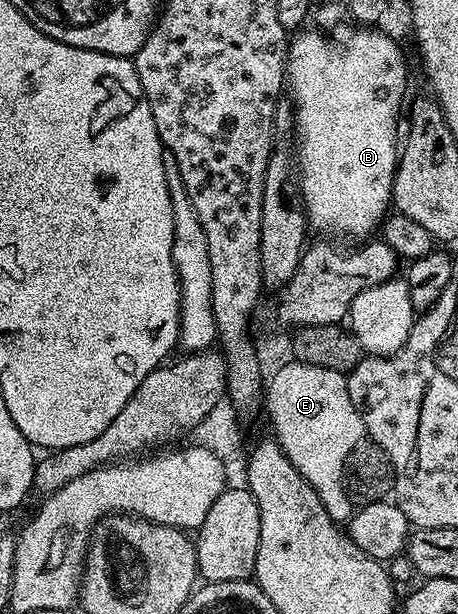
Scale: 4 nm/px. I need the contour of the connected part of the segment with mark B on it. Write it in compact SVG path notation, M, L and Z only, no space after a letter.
M363 26L348 38L347 44L338 44L330 40L330 35L322 31L307 32L303 30L290 41L287 49L287 62L285 65L285 80L289 85L289 96L293 101L293 133L299 143L299 156L297 152L297 175L299 177L299 194L303 197L303 206L307 210L307 223L312 229L319 232L328 232L331 236L348 236L348 241L363 242L374 237L380 231L381 225L389 215L393 204L391 191L395 181L395 168L399 165L401 151L401 128L399 132L399 111L403 108L403 99L408 95L409 88L399 88L399 76L409 76L409 68L391 68L391 72L379 72L375 64L409 64L408 57L403 53L403 48L391 36L386 36L375 26Z

